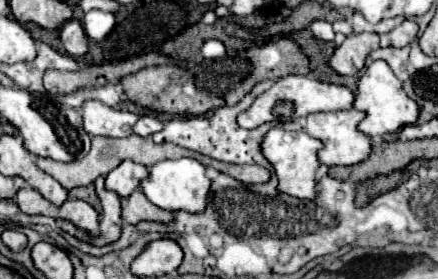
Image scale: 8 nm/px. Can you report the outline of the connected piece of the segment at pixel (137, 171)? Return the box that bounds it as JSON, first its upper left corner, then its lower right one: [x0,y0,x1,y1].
[105,160,149,198]

